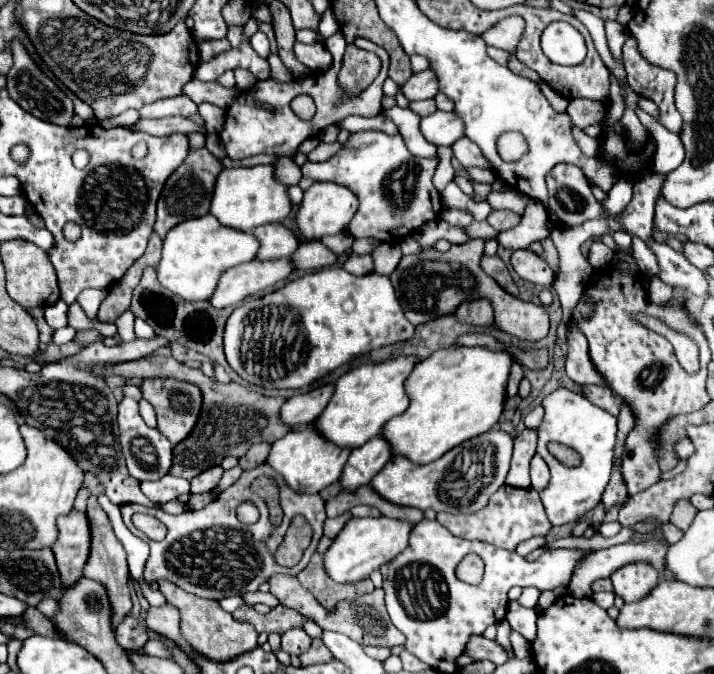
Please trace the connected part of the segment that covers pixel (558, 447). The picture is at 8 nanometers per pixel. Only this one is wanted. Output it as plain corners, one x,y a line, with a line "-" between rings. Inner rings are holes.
550,442
550,444
548,444
548,450
550,450
550,454
556,456
564,466
578,466
578,464
580,464
580,454
574,452
572,448
564,446
564,444

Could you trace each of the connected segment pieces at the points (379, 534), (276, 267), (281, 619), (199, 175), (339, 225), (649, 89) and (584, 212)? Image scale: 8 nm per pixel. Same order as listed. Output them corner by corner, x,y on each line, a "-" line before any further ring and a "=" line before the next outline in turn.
380,516
380,518
350,518
344,524
344,528
338,532
338,536
332,540
330,548
324,552
324,570
338,584
362,582
374,570
380,570
384,564
388,564
396,554
400,554
408,546
408,532
410,530
412,530
412,524
404,524
402,520
392,520
392,518
386,518
386,516
=
290,258
270,260
270,262
248,262
240,264
236,268
226,270
218,286
210,298
210,304
214,308
226,308
242,302
246,296
252,296
260,290
266,290
274,286
276,282
288,278
292,272
=
240,606
236,612
232,612
232,618
238,622
248,622
250,626
254,626
258,634
260,632
284,634
286,630
292,630
292,628
304,628
304,622
308,620
300,612
288,610
284,606
276,606
268,614
252,612
252,606
=
206,146
196,148
196,150
192,148
188,152
186,160
180,164
180,168
176,168
176,172
172,172
170,178
166,180
166,184
164,184
164,190
162,190
160,200
157,202
154,230
160,236
164,236
176,224
180,224
188,218
198,218
198,216
208,214
212,188
214,188
214,182
216,182
216,176
218,176
220,170
222,170
220,160
216,156
212,156
=
312,184
296,212
296,224
304,238
320,240
342,232
356,212
356,196
338,184
=
628,36
622,56
626,62
626,72
628,72
628,84
632,84
634,92
638,92
644,98
650,98
656,102
660,108
660,122
670,130
670,132
680,132
682,128
682,118
676,112
674,106
674,86
676,86
676,76
670,70
664,70
660,66
650,64
638,50
636,38
=
556,164
548,174
546,174
546,184
550,190
550,208
560,216
560,222
564,226
576,226
576,224
584,224
586,220
592,218
606,218
606,210
604,206
594,198
592,188
586,182
586,176
580,168
576,168
574,164

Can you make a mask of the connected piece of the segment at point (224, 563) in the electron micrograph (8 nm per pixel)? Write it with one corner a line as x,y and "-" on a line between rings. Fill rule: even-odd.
262,464
254,470
246,470
246,472
242,472
240,480
234,482
230,488
226,488
222,494
218,494
218,498
214,502
210,502
202,510
186,510
178,516
170,516
162,510
140,506
140,504
122,504
120,510
122,510
124,524
128,526
128,530
132,534
142,538
150,546
150,556
148,556
146,566
144,566
144,582
152,584
158,580
170,580
172,584
178,584
180,588
184,588
190,594
196,594
200,598
220,600
226,596
240,596
244,592
256,592
258,586
262,582
266,582
272,574
282,572
282,574
296,576
302,568
306,568
306,564
308,564
310,556
314,554
316,544
322,536
322,524
326,520
324,500
320,498
320,494
298,496
296,492
288,492
288,486
284,484
284,480
280,480
280,476
272,476
272,474
274,472
272,472
272,468
268,468
268,464
-
258,476
272,476
280,488
280,506
284,510
284,520
282,520
282,526
278,530
274,530
270,526
268,508
266,508
264,500
250,492
250,482
256,480
-
242,502
252,502
258,508
260,518
256,524
246,526
238,520
236,508
-
134,512
148,512
148,514
156,516
168,528
166,538
162,542
154,542
146,534
136,530
134,524
130,522
-
294,516
304,516
308,520
308,524
312,526
314,536
312,536
310,546
304,550
302,560
296,566
286,568
274,560
274,552
282,544
284,534
290,528
290,522

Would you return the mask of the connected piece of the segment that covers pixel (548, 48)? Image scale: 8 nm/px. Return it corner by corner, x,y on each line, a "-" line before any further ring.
550,22
542,32
542,50
552,62
578,64
586,58
582,34
568,22

